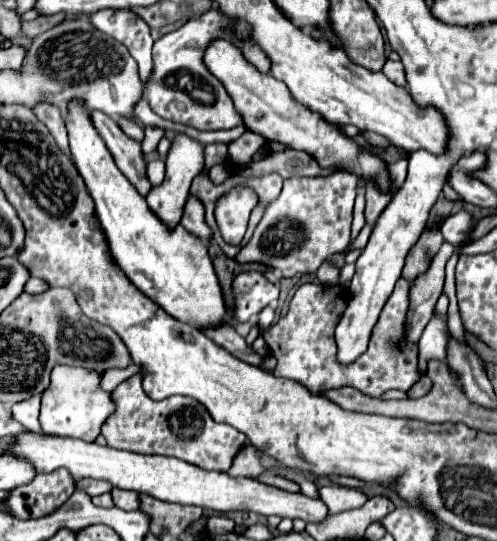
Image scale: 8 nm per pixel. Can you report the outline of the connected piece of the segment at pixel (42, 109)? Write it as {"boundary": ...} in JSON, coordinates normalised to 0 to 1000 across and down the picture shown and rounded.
{"boundary":[[[76,189],[72,200],[68,200],[68,211],[76,214],[80,226],[89,226],[97,233],[105,251],[121,266],[121,277],[129,277],[129,285],[141,288],[141,281],[137,281],[137,251],[133,251],[129,218],[121,211],[121,200],[109,196],[109,192],[97,192],[97,189]]]}

